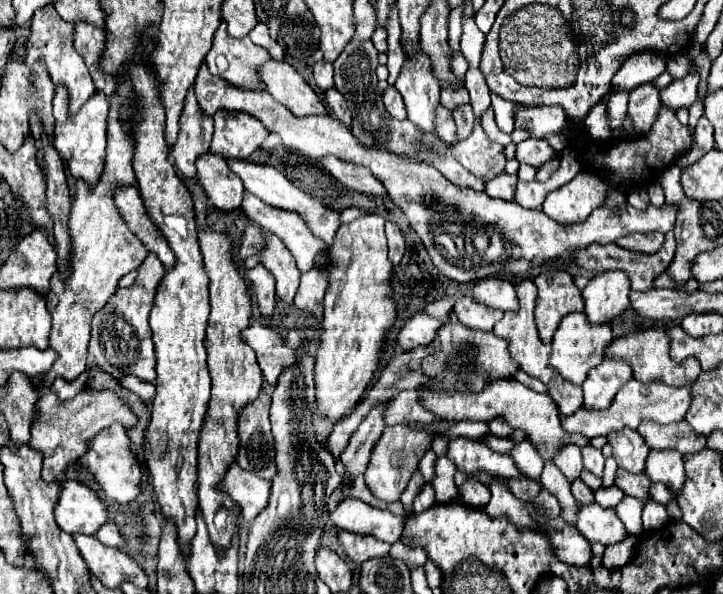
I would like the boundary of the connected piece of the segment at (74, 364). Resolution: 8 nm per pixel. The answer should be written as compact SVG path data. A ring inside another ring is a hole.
M129 81L121 83L117 87L117 95L109 99L111 109L109 109L109 129L107 129L107 155L105 155L105 169L101 173L99 183L89 191L85 183L76 183L75 197L72 202L68 227L71 235L71 253L69 253L69 277L61 277L61 271L55 273L51 279L51 289L47 293L47 309L53 317L53 327L51 327L51 343L49 349L57 353L57 361L45 373L41 379L41 385L37 387L39 393L49 389L49 385L57 379L63 377L67 381L77 379L81 371L87 369L87 347L89 347L89 333L91 333L91 319L93 315L107 303L107 299L113 295L117 289L119 279L137 269L143 259L147 257L145 245L127 229L125 221L121 219L119 211L113 205L113 187L117 183L123 185L135 185L133 169L131 169L131 159L133 159L133 143L127 125L121 123L119 119L119 109L125 101L129 101Z

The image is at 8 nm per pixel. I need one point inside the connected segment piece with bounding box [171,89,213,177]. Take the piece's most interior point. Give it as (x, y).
(195, 130)

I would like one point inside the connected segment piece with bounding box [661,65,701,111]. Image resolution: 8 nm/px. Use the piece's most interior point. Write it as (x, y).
(683, 93)

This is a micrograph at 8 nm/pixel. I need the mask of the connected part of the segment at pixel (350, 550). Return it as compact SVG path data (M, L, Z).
M339 531L339 543L343 545L343 551L347 553L347 557L357 565L373 557L387 557L389 547L391 547L375 539L373 535L361 535L361 533L351 533L351 531Z

